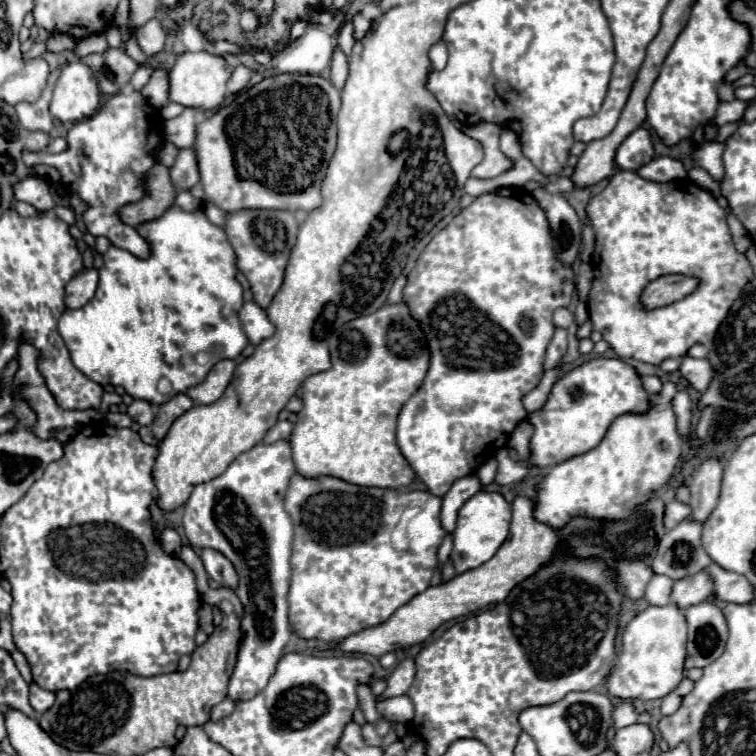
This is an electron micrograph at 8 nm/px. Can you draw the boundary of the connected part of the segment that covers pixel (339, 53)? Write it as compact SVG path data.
M337 46L333 52L333 62L331 62L331 82L335 88L343 88L347 80L347 56L343 54L343 50Z

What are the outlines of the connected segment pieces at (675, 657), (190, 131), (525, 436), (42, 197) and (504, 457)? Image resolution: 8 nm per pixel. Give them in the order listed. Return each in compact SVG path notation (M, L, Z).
M675 604L649 606L637 614L623 632L623 652L617 656L619 664L607 678L609 694L621 700L653 700L669 694L683 680L685 640L685 614Z
M185 108L177 118L165 122L165 138L177 148L189 148L195 144L197 134L197 108Z
M521 422L519 428L513 432L511 440L509 440L509 448L513 448L521 460L529 460L529 438L531 438L531 424L529 422Z
M35 172L25 176L25 180L17 182L13 186L13 194L15 194L15 200L33 204L41 212L49 212L55 208L55 202L53 202L51 190L49 190L49 182L39 178Z
M501 448L501 452L497 452L497 462L499 462L499 468L497 468L497 476L495 476L495 482L505 486L505 484L513 484L513 482L519 482L527 476L529 468L527 464L523 462L515 462L511 460L507 448Z

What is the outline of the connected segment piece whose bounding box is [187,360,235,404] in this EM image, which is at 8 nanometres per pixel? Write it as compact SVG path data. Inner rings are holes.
M235 360L217 362L201 384L195 384L193 388L187 390L187 396L195 404L213 404L223 394L227 384L231 382L233 372L235 372Z

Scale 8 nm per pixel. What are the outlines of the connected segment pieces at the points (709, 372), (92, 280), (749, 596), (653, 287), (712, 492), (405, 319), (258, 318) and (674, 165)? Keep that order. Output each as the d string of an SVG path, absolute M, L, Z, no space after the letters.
M685 356L679 370L681 370L683 378L699 392L705 392L709 382L711 382L711 378L713 378L713 366L709 364L707 358Z
M93 268L77 274L65 286L65 306L71 308L71 310L85 306L93 298L93 294L97 290L97 282L99 282L99 274Z
M711 564L707 572L713 576L715 582L715 596L723 602L735 602L735 604L747 604L753 602L753 584L745 580L745 576L735 572L725 572L719 564Z
M669 274L669 276L661 276L653 282L649 282L643 290L641 302L647 308L659 308L659 306L667 306L671 302L677 302L685 296L689 296L695 288L697 288L699 280L693 276L685 276L685 274Z
M707 458L701 462L697 472L693 474L689 482L691 490L691 518L705 522L719 500L719 486L721 486L721 474L723 474L723 458Z
M405 304L383 306L369 316L359 316L329 338L331 368L309 376L301 384L303 408L297 414L295 428L289 436L293 448L293 462L297 474L305 478L335 476L357 486L379 486L379 488L399 488L411 484L415 478L413 468L403 458L395 442L395 424L401 406L417 392L429 366L429 350L419 330L417 322L411 318Z
M247 302L241 306L239 310L239 320L241 320L241 326L249 338L251 344L259 344L261 340L273 336L275 328L273 324L269 322L265 310L261 306L257 306L255 302Z
M665 156L665 158L653 158L651 164L644 164L643 168L639 168L639 176L651 182L671 182L685 178L687 172L679 160Z

